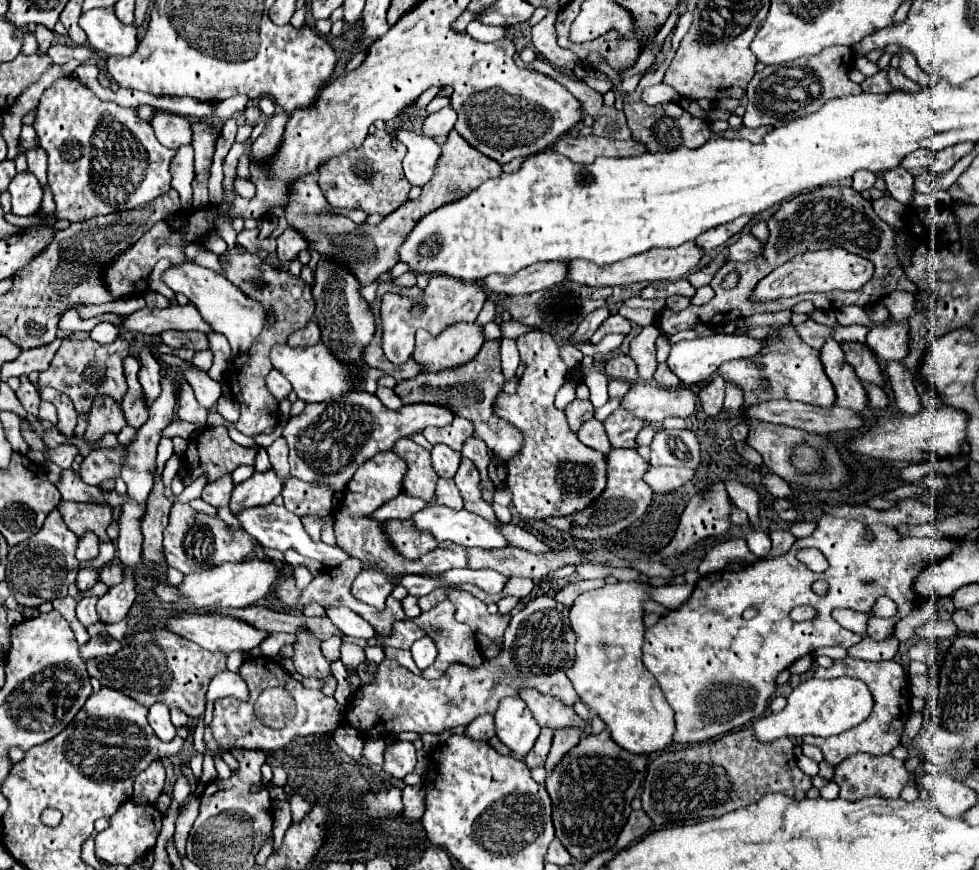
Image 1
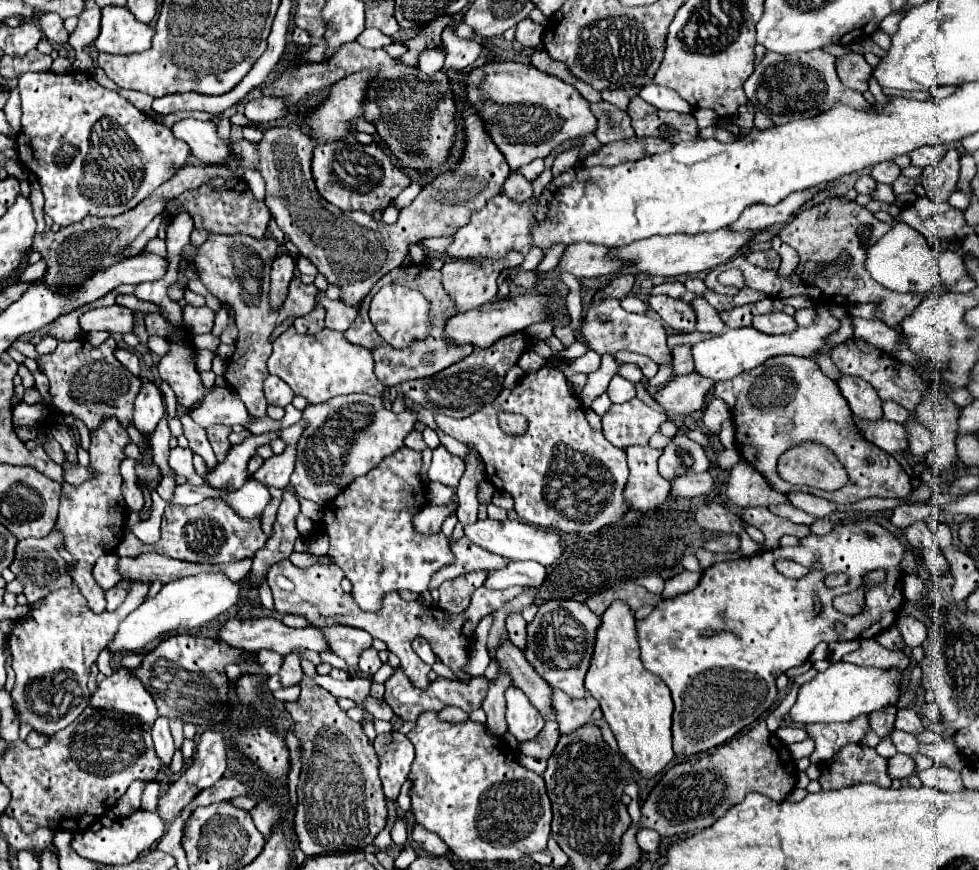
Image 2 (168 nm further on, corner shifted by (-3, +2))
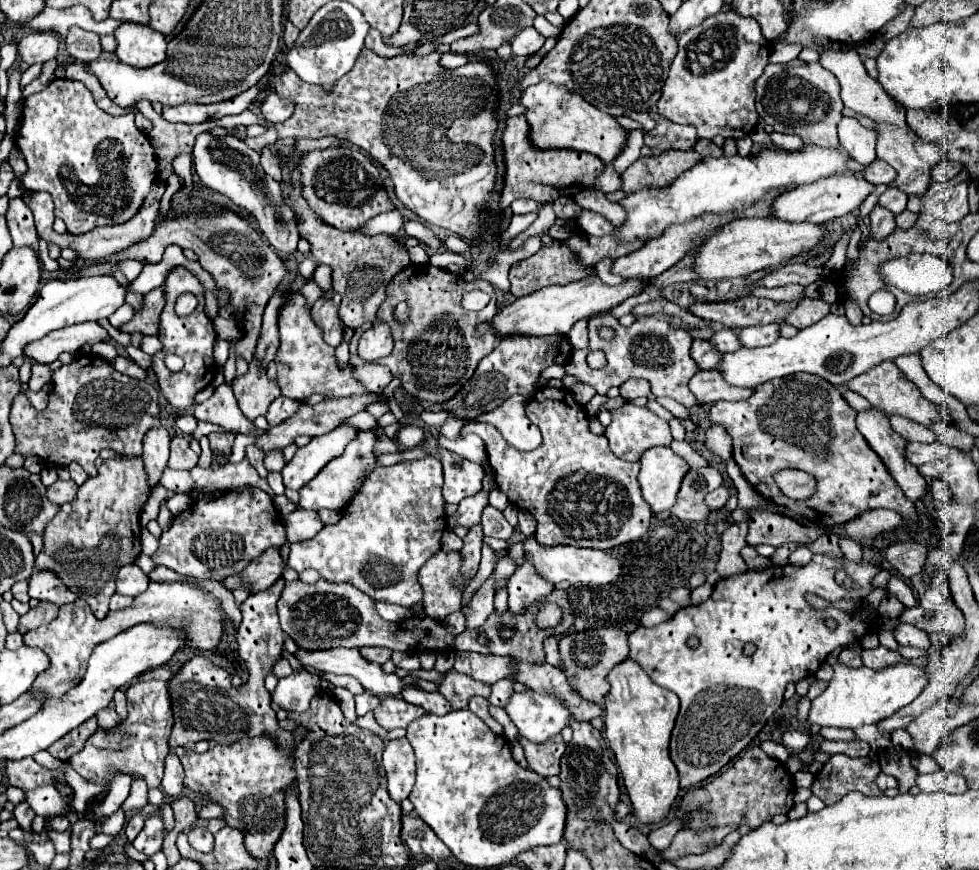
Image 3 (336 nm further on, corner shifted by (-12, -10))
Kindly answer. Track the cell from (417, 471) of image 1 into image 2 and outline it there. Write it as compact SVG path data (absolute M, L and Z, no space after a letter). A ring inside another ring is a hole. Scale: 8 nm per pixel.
M414 430L406 436L404 444L406 444L408 448L412 448L412 450L424 450L424 448L426 448L426 444L424 444L424 440L422 440L422 432L414 432Z

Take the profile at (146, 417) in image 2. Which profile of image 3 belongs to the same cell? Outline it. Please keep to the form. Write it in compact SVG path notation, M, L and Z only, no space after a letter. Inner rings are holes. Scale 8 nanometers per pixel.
M159 426L159 428L151 428L151 432L147 432L147 436L143 438L143 462L147 468L147 476L149 476L149 486L157 484L161 478L163 468L167 466L167 458L169 458L169 430Z

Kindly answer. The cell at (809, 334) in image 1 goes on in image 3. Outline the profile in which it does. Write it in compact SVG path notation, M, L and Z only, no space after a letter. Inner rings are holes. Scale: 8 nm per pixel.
M761 324L761 326L751 326L739 330L739 340L741 346L769 346L775 340L779 340L779 324Z

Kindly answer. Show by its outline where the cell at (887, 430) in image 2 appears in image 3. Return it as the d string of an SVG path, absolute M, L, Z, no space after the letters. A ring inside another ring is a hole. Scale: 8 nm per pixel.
M935 441L933 444L923 444L923 442L907 442L905 446L905 456L911 464L915 464L917 468L927 464L927 462L933 462L939 460L939 458L945 458L949 452L949 446L945 446L943 442Z

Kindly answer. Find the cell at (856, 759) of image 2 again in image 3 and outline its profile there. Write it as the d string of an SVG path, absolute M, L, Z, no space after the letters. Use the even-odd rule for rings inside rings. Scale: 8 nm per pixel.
M833 754L815 776L811 792L819 796L825 804L835 804L853 790L859 790L867 796L879 796L883 794L883 790L875 784L875 778L879 774L881 766L875 760Z

